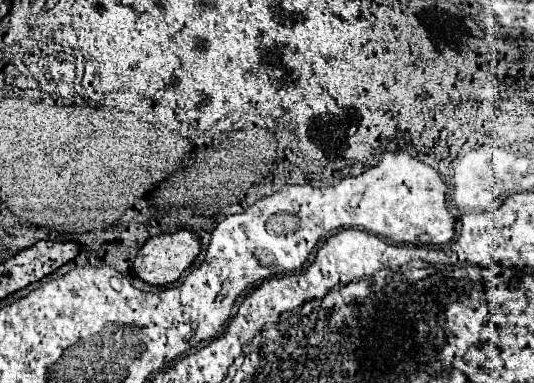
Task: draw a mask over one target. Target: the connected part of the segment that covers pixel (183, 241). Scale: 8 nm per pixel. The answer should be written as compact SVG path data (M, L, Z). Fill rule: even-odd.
M179 228L175 232L161 232L153 238L149 238L141 246L141 254L137 254L137 260L133 264L135 274L145 280L151 286L165 286L175 282L197 258L199 254L199 236L191 228Z

